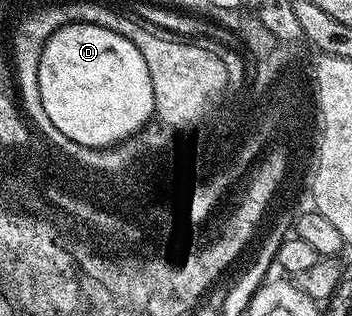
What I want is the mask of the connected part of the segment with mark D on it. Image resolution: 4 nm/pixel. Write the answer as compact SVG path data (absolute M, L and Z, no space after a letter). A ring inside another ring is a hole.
M74 21L72 25L61 27L47 42L41 51L41 59L39 60L39 70L37 71L37 83L41 93L41 107L45 107L45 113L49 115L55 127L55 132L60 138L64 137L67 141L72 141L72 146L93 147L106 149L107 146L113 146L120 141L126 141L142 127L143 124L150 122L155 116L155 103L153 91L153 79L149 79L149 67L145 67L145 59L141 55L141 51L137 51L137 47L133 47L133 43L129 43L129 39L125 39L125 35L117 35L117 31L105 31L105 27L97 27L90 25L84 21Z

